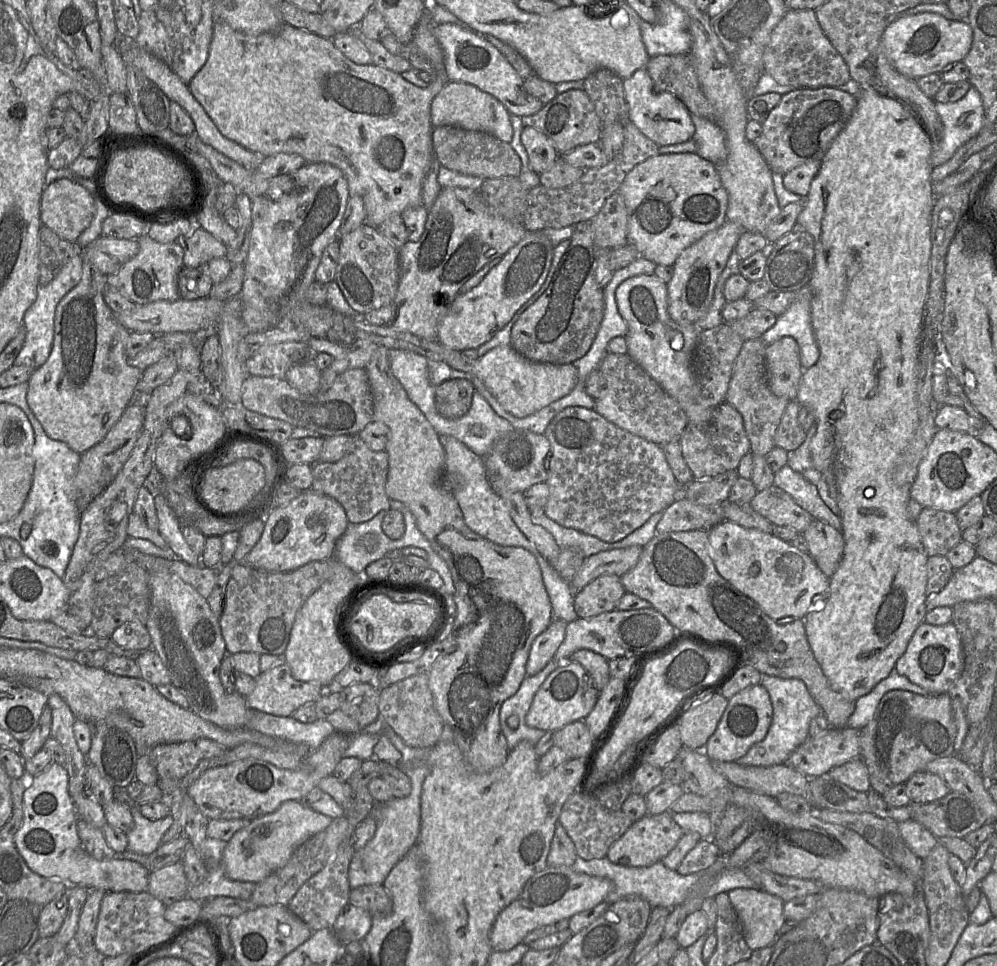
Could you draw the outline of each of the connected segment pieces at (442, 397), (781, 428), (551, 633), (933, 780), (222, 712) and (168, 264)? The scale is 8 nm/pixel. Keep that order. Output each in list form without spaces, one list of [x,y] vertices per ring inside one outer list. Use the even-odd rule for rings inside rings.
[[[466,379],[448,380],[435,387],[435,407],[447,419],[458,419],[468,411],[475,388]]]
[[[795,399],[788,403],[774,436],[775,446],[787,452],[797,449],[806,437],[798,421],[800,407],[801,405]]]
[[[554,618],[547,628],[534,639],[526,664],[527,676],[538,673],[554,657],[564,640],[566,624],[567,622]]]
[[[921,771],[905,783],[911,804],[924,804],[939,800],[951,792],[946,782],[938,775]]]
[[[149,573],[149,609],[144,622],[151,637],[151,648],[161,658],[168,670],[171,684],[183,693],[190,709],[197,716],[221,728],[238,729],[247,727],[251,710],[245,697],[236,693],[228,693],[223,687],[219,669],[227,654],[225,640],[221,633],[219,617],[215,615],[207,598],[200,595],[191,585],[170,573]]]
[[[147,234],[138,238],[139,252],[127,261],[118,272],[107,276],[107,284],[118,289],[136,305],[166,300],[176,301],[180,298],[177,279],[183,268],[183,248],[175,241],[159,243]]]

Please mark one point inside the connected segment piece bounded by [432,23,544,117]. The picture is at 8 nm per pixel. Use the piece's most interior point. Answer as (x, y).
(469, 57)

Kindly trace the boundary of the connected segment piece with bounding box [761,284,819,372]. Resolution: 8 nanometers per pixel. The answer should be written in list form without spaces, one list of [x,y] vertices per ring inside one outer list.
[[[807,284],[796,291],[787,310],[777,316],[775,324],[761,335],[767,345],[783,337],[793,338],[799,346],[802,372],[813,366],[819,358],[819,347],[811,323],[811,299],[812,292]]]

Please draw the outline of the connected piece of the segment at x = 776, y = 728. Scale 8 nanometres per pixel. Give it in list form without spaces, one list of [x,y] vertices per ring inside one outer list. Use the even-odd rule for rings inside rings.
[[[761,673],[760,684],[770,695],[773,708],[771,726],[765,738],[754,744],[736,763],[743,766],[763,767],[786,764],[790,755],[808,739],[810,723],[822,713],[822,710],[800,679],[783,679]]]

